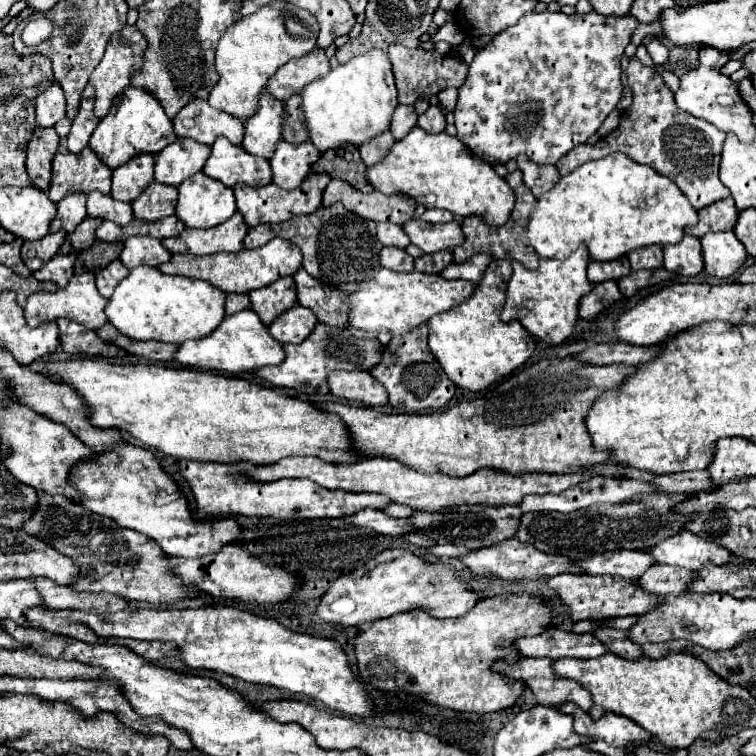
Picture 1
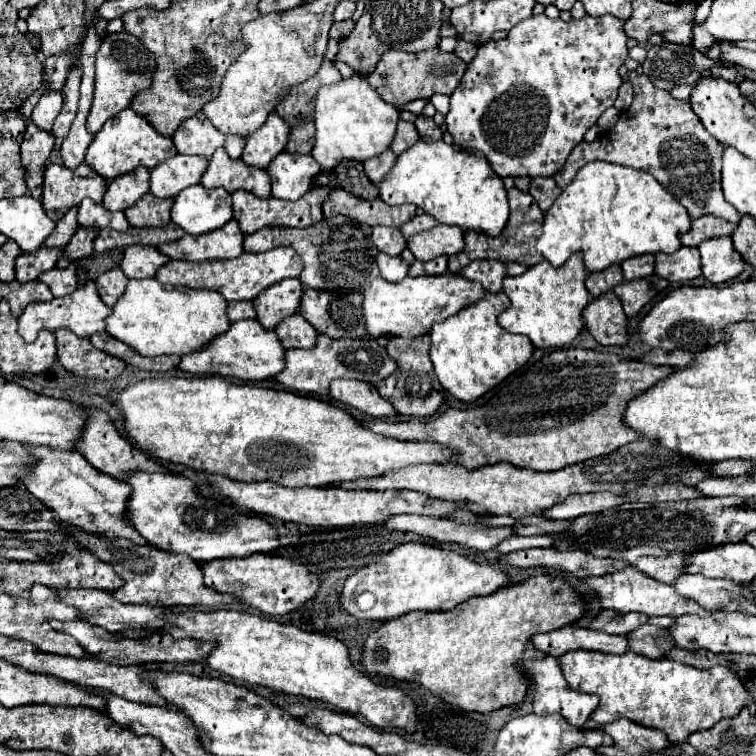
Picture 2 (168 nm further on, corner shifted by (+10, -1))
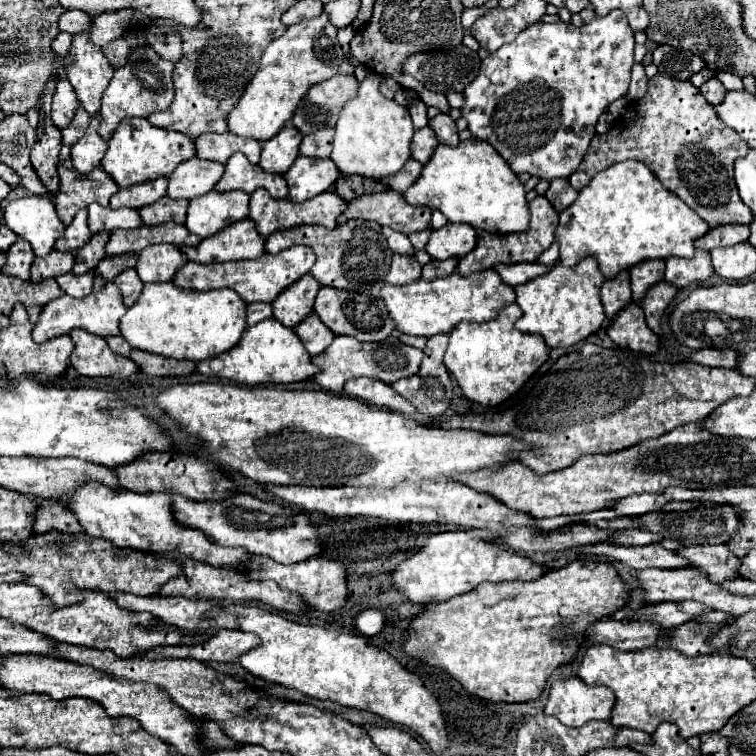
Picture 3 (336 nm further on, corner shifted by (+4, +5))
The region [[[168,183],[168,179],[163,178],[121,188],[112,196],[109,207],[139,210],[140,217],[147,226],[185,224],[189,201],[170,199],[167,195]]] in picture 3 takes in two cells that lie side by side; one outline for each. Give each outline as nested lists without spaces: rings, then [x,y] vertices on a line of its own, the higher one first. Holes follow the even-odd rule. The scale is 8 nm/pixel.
[[[163,178],[149,183],[134,184],[133,187],[121,188],[112,196],[109,207],[140,210],[140,208],[154,204],[166,196],[168,183],[168,179]]]
[[[168,195],[154,204],[140,208],[142,221],[147,226],[165,223],[185,224],[189,201],[170,199]]]

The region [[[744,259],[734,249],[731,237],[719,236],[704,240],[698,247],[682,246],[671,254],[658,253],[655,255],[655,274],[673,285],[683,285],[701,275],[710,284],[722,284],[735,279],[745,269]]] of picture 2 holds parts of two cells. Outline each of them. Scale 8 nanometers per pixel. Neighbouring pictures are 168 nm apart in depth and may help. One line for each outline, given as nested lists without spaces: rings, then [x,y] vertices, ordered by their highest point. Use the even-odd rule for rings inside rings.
[[[731,237],[709,238],[698,245],[702,275],[710,284],[722,284],[735,279],[745,269],[744,259],[734,249]]]
[[[683,245],[671,254],[656,254],[655,274],[677,286],[701,276],[701,254],[698,247]]]

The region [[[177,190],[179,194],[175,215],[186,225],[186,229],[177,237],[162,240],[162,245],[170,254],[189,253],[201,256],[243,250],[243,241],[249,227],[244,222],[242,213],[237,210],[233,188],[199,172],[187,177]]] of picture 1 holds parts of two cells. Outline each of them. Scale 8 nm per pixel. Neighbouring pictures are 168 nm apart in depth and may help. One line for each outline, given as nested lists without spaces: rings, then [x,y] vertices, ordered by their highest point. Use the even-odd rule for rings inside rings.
[[[199,172],[177,187],[175,215],[191,229],[210,229],[237,211],[233,188]]]
[[[238,210],[228,221],[210,229],[186,228],[177,237],[162,240],[162,245],[170,254],[189,253],[211,255],[218,252],[239,252],[249,227]]]

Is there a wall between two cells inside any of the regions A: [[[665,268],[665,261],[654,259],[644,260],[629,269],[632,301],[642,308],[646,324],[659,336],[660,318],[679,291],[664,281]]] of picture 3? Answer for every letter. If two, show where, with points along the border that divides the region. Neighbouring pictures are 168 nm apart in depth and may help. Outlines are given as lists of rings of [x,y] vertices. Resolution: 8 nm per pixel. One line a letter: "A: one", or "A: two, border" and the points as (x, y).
A: two, border (663, 281), (659, 280), (653, 285), (643, 296), (640, 304)

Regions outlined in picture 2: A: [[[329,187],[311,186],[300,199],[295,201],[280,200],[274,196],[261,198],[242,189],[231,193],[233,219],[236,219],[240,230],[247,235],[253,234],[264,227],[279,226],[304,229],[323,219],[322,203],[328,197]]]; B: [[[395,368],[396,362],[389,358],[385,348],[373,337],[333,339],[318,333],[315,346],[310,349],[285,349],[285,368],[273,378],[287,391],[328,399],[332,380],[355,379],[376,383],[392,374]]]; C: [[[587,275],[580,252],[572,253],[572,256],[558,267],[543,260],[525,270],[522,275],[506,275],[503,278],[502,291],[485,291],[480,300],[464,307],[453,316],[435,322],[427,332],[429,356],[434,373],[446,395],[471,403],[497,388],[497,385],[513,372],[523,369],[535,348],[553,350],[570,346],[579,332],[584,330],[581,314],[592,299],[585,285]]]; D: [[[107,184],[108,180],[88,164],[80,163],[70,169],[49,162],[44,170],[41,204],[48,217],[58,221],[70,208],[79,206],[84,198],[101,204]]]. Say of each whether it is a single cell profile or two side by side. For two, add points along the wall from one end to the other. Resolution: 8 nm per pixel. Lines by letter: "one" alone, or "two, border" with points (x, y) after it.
A: one
B: one
C: two, border (502, 290), (508, 298), (508, 304), (496, 320), (508, 331), (526, 336), (535, 347)
D: one

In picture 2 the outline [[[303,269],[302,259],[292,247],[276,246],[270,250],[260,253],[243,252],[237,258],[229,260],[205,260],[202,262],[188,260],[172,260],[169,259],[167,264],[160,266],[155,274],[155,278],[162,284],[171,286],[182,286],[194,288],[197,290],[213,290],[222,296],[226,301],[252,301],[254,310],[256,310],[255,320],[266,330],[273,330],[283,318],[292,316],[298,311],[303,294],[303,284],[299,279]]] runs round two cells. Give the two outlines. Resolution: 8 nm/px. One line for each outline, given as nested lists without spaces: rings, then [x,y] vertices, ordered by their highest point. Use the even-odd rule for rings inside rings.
[[[276,246],[275,248],[260,253],[243,252],[240,256],[237,256],[237,258],[231,258],[229,260],[205,260],[202,262],[195,262],[169,259],[167,264],[160,266],[160,269],[158,269],[155,274],[155,278],[162,282],[162,284],[171,286],[182,286],[197,290],[213,290],[222,294],[226,301],[252,301],[257,294],[260,294],[262,290],[266,289],[267,286],[272,286],[275,282],[280,282],[288,278],[299,278],[302,269],[302,259],[300,259],[300,255],[296,253],[296,250],[289,246]]]
[[[288,278],[267,286],[252,299],[255,320],[266,330],[273,330],[283,318],[298,311],[303,294],[303,284],[299,278]]]

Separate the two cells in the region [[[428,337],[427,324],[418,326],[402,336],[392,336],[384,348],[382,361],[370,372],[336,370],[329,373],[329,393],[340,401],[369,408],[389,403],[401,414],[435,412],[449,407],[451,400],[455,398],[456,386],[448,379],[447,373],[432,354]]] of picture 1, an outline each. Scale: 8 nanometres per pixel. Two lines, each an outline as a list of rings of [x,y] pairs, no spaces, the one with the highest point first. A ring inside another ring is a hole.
[[[427,324],[414,328],[402,336],[392,336],[385,346],[382,361],[372,368],[371,377],[386,388],[389,404],[401,414],[421,414],[441,411],[455,398],[456,386],[448,379],[428,346]]]
[[[332,371],[329,373],[327,383],[330,388],[329,393],[340,401],[348,401],[348,403],[369,408],[389,403],[386,388],[371,377],[369,371]]]

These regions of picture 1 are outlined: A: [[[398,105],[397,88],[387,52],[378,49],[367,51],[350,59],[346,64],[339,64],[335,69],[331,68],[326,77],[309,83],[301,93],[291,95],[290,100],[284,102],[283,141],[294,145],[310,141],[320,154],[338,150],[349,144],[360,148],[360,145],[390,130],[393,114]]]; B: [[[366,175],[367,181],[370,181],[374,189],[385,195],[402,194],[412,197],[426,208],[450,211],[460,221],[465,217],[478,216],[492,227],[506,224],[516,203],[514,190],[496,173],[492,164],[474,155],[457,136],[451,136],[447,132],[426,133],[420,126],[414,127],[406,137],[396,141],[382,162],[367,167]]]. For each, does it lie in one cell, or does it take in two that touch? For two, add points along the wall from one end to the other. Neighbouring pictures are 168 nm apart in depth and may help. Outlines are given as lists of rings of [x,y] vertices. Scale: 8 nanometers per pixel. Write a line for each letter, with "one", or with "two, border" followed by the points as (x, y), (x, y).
A: two, border (299, 94), (305, 117), (309, 140)
B: one

